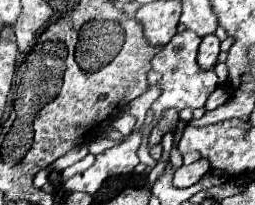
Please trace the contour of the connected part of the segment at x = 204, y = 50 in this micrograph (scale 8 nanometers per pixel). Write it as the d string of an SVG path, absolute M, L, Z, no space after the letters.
M209 34L201 40L199 54L197 54L197 64L205 70L213 70L217 66L217 56L219 56L219 38L215 34Z

